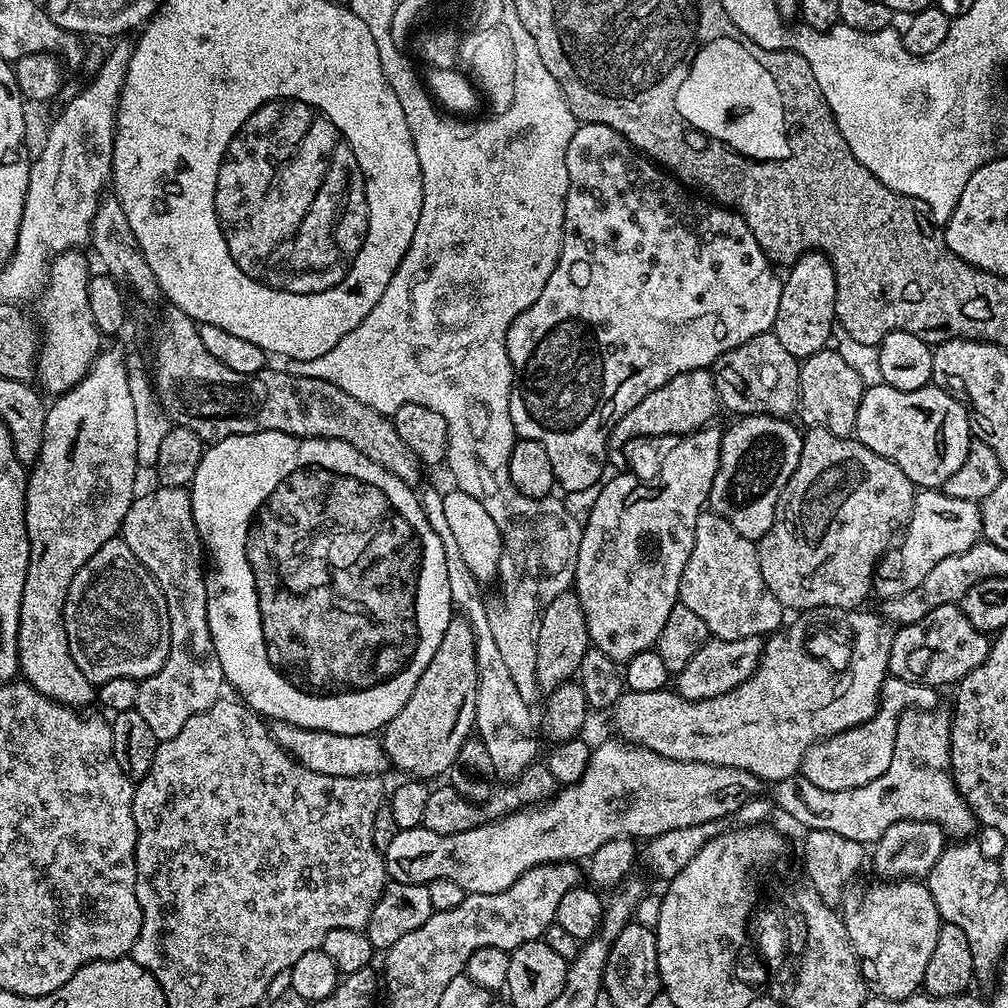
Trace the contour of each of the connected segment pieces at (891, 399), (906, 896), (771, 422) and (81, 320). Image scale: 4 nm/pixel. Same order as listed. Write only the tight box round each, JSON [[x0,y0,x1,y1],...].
[[854,383,974,490],[844,878,942,1001],[707,416,802,541],[34,250,102,393]]

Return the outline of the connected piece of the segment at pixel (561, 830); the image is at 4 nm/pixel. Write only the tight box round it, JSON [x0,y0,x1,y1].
[386,738,762,894]

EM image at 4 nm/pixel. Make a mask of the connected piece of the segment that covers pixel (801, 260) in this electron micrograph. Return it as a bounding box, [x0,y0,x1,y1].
[774,252,836,358]

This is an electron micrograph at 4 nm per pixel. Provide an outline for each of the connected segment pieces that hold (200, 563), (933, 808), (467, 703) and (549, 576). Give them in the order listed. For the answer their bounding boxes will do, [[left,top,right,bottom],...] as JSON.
[[119,486,226,742],[770,708,978,846],[382,615,478,778],[484,477,578,706]]

